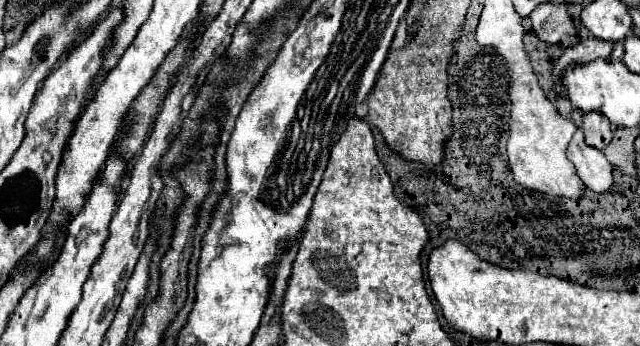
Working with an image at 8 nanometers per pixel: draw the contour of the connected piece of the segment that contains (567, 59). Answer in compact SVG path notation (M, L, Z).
M586 38L580 44L576 44L574 48L566 48L554 64L554 72L552 72L554 82L558 84L558 80L562 78L564 70L570 64L582 64L582 62L592 62L592 60L598 60L598 58L606 58L610 52L612 52L612 44L608 44L606 40L596 40L596 38Z

